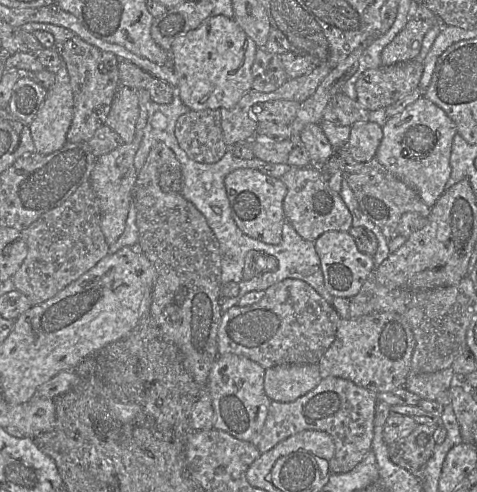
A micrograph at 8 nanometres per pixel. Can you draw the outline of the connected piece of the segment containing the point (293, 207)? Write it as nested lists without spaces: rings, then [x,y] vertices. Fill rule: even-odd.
[[[320,166],[291,167],[280,179],[287,186],[284,198],[284,214],[297,233],[308,241],[315,242],[324,232],[345,231],[352,227],[352,215],[340,193],[327,184]]]

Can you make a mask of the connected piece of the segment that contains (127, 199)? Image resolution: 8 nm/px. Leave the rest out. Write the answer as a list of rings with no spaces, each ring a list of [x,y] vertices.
[[[138,89],[139,116],[136,122],[135,137],[130,143],[123,143],[111,152],[97,157],[89,181],[96,194],[101,213],[101,229],[107,244],[113,245],[125,229],[134,186],[137,180],[137,170],[134,166],[134,157],[140,146],[147,123],[147,104],[151,101],[150,94],[145,89]]]

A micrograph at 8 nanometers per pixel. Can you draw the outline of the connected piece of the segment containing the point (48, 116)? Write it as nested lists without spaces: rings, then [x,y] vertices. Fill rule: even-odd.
[[[65,63],[55,71],[55,81],[34,120],[29,124],[35,152],[50,154],[67,141],[66,135],[73,119],[73,92]]]

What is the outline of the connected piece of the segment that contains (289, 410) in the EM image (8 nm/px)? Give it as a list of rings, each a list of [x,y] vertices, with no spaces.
[[[322,378],[319,385],[293,402],[271,401],[261,431],[252,438],[260,453],[272,449],[282,440],[304,430],[327,432],[335,444],[331,473],[351,471],[371,451],[377,395],[354,382],[340,378]]]

